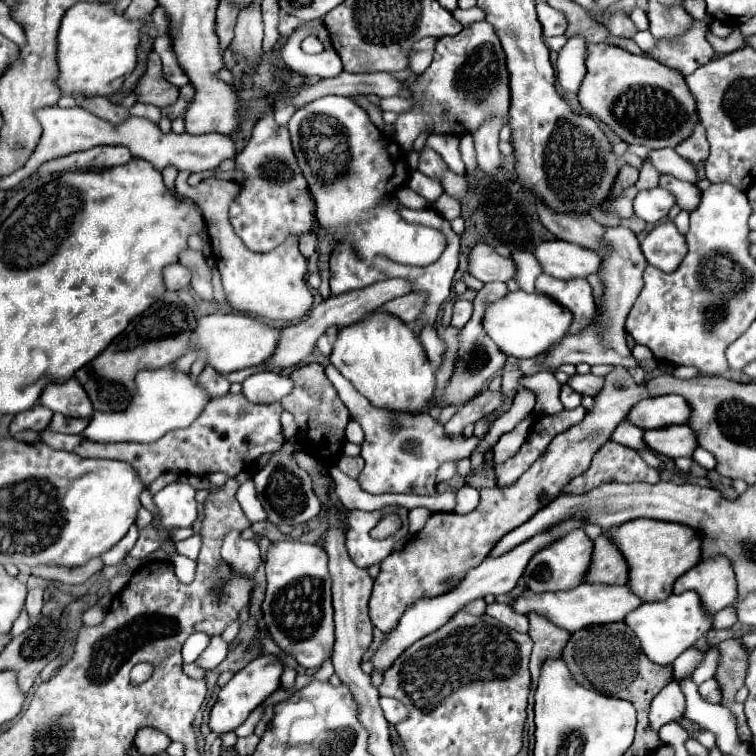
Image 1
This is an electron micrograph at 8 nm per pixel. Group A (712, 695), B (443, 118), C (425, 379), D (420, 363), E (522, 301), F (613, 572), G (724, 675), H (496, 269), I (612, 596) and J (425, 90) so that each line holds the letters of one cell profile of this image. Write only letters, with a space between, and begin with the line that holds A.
A
B J
C D
E
F
G
H
I

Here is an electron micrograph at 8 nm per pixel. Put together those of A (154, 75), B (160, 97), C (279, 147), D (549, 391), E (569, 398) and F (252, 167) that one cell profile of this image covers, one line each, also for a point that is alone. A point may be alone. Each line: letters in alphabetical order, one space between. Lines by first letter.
A B
C F
D
E

